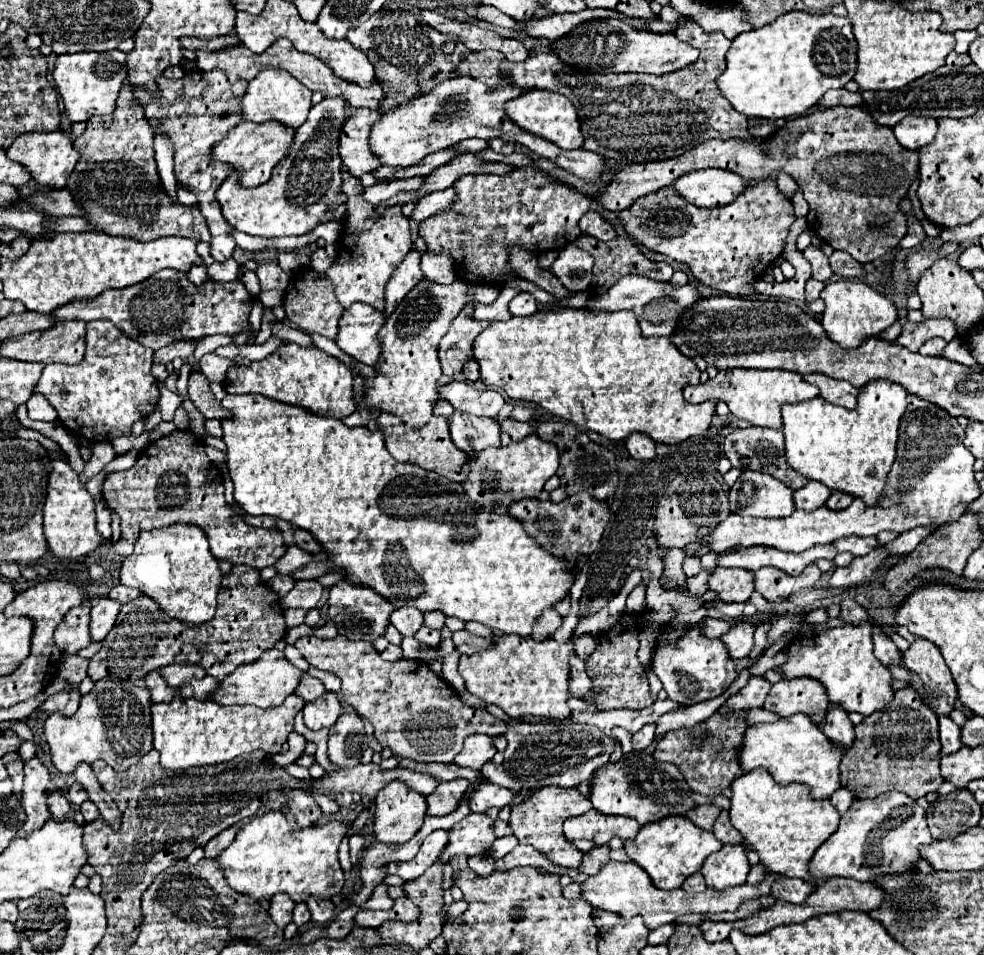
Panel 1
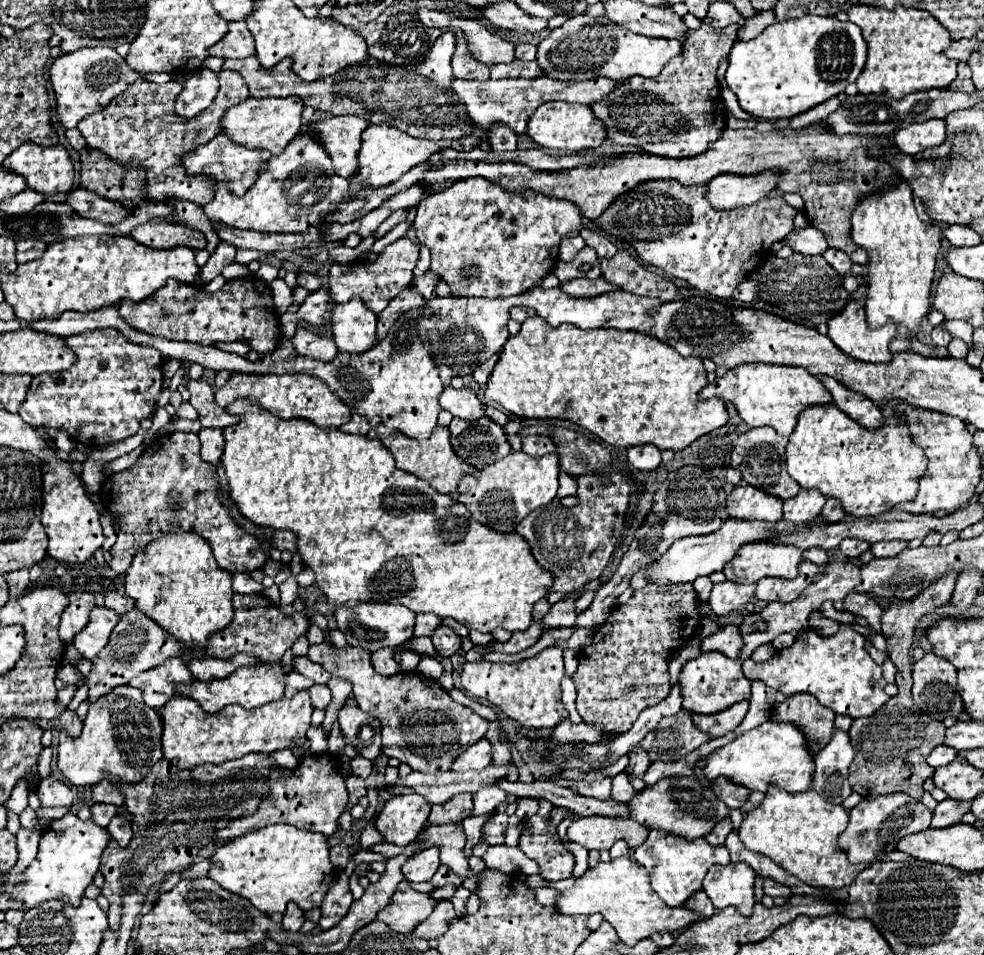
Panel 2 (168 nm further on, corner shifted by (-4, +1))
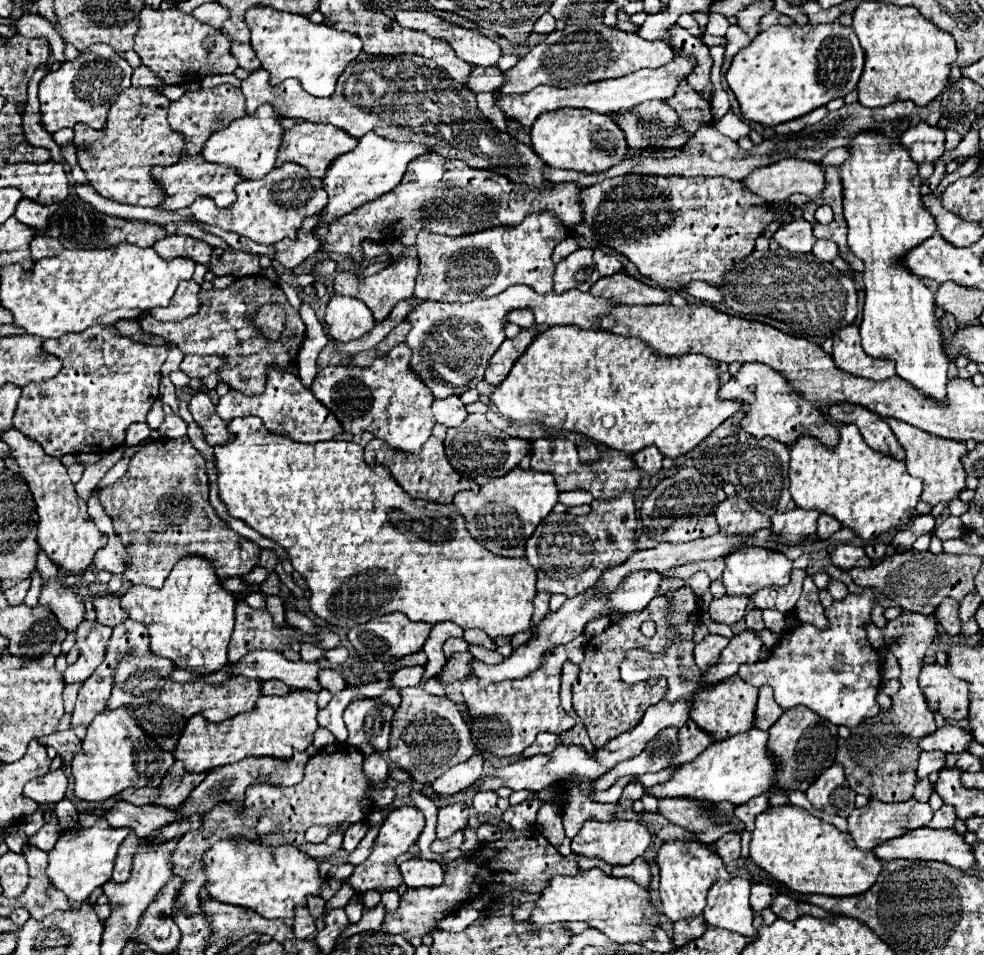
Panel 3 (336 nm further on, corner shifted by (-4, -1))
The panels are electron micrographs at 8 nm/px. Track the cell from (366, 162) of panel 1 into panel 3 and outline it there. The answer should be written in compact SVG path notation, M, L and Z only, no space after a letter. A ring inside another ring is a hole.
M302 121L302 123L296 123L292 129L288 129L284 133L284 143L282 143L280 151L278 151L276 167L286 163L286 161L292 161L292 163L298 163L298 165L306 167L312 177L320 177L322 179L326 175L328 167L332 165L332 161L338 159L340 155L352 151L356 145L358 145L358 139L348 135L344 129L332 127L332 125L322 125L322 123Z

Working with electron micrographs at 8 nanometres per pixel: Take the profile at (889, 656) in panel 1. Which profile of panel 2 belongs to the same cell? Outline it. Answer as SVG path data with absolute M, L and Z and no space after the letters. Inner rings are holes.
M852 593L852 595L848 595L842 601L842 605L844 605L844 611L850 611L854 615L864 615L868 619L870 627L876 629L876 631L880 631L882 609L880 609L880 605L876 603L874 597L864 595L864 593Z

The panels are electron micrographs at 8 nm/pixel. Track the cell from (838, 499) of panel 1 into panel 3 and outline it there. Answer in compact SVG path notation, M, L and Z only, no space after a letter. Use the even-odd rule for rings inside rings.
M822 513L820 519L818 519L818 535L820 535L822 539L828 539L828 537L830 537L832 533L836 533L840 527L842 527L840 521L836 521L834 517L830 517L830 515L826 515L826 513Z

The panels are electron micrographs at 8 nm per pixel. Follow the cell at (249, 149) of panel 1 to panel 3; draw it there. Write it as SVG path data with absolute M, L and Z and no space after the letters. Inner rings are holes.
M202 153L190 155L188 159L180 159L180 163L172 165L172 167L154 167L152 177L166 189L166 201L162 205L164 209L184 209L202 195L212 197L220 209L230 207L236 201L234 187L242 181L238 171L234 171L232 167L224 167L220 163L208 163L202 157Z

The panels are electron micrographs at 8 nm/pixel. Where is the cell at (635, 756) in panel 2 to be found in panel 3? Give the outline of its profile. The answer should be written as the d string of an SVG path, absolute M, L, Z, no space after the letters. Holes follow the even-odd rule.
M630 781L630 783L624 787L622 795L620 795L620 805L622 805L624 809L632 809L632 803L634 803L636 799L640 799L642 793L644 793L644 787L642 787L638 781Z

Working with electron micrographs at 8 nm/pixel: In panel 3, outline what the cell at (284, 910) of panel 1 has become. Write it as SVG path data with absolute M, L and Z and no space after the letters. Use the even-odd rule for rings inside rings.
M296 907L292 931L294 931L294 937L296 937L296 939L310 939L310 937L316 933L314 919L312 919L312 915L308 913L306 907Z

